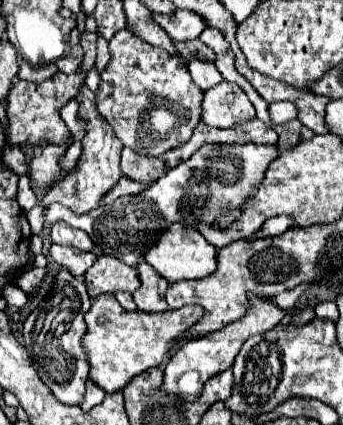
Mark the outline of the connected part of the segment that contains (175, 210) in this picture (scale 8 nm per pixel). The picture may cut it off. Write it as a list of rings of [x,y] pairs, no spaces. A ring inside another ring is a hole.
[[[203,145],[191,159],[181,161],[139,195],[121,197],[111,205],[101,205],[83,215],[75,215],[59,203],[49,205],[45,213],[45,227],[51,227],[57,221],[65,221],[71,227],[83,229],[95,241],[103,255],[117,257],[127,265],[137,265],[139,259],[143,259],[143,253],[155,243],[155,239],[167,229],[167,225],[175,221],[185,225],[195,225],[197,221],[217,221],[221,225],[231,225],[239,217],[241,203],[255,191],[269,163],[277,159],[277,155],[277,145]]]

